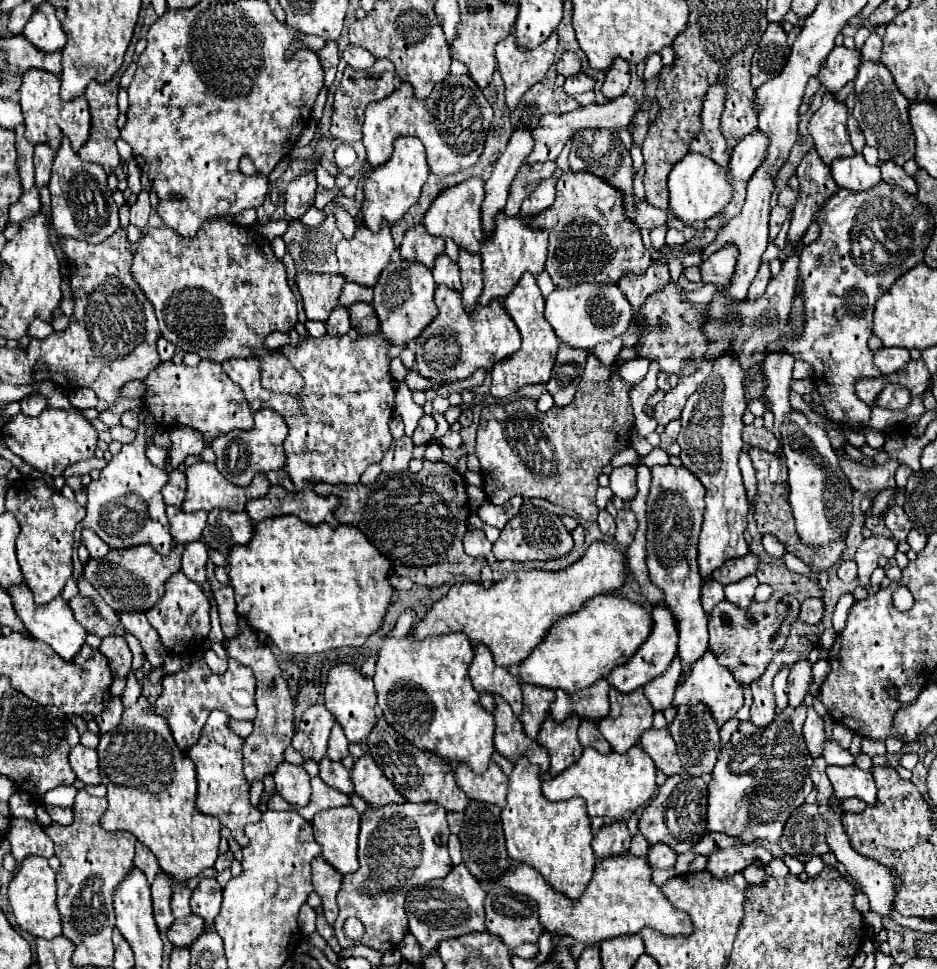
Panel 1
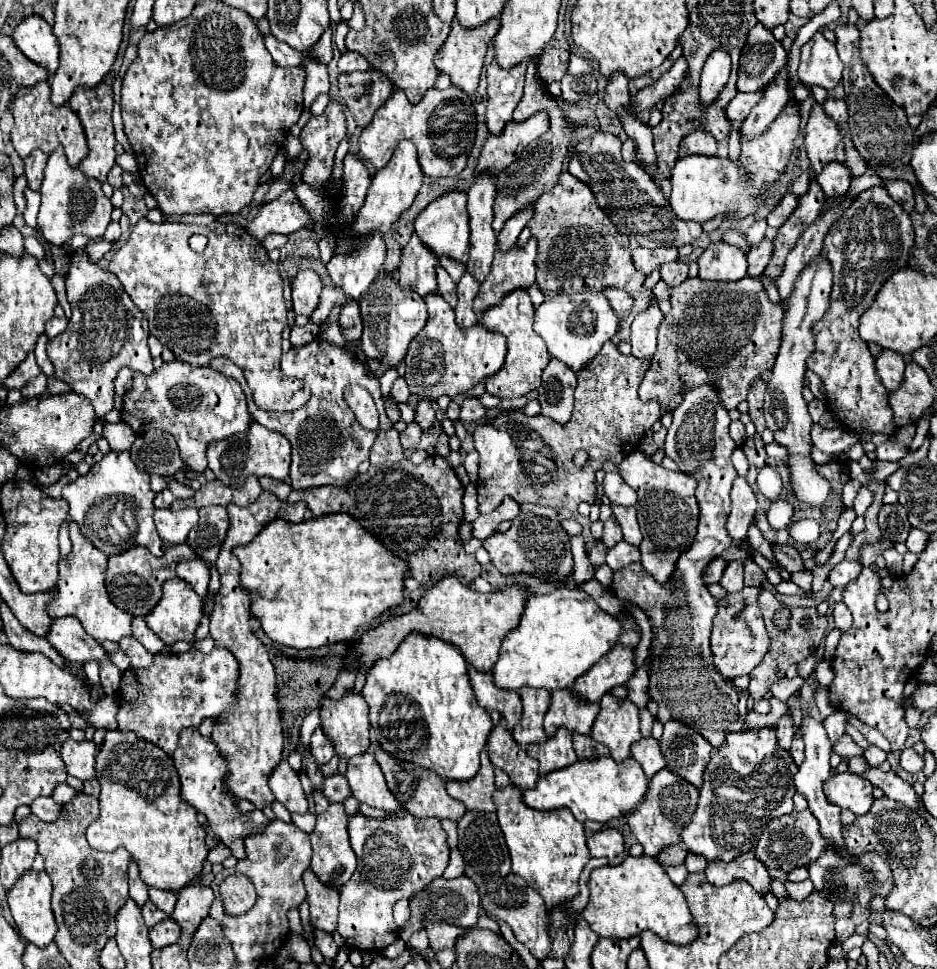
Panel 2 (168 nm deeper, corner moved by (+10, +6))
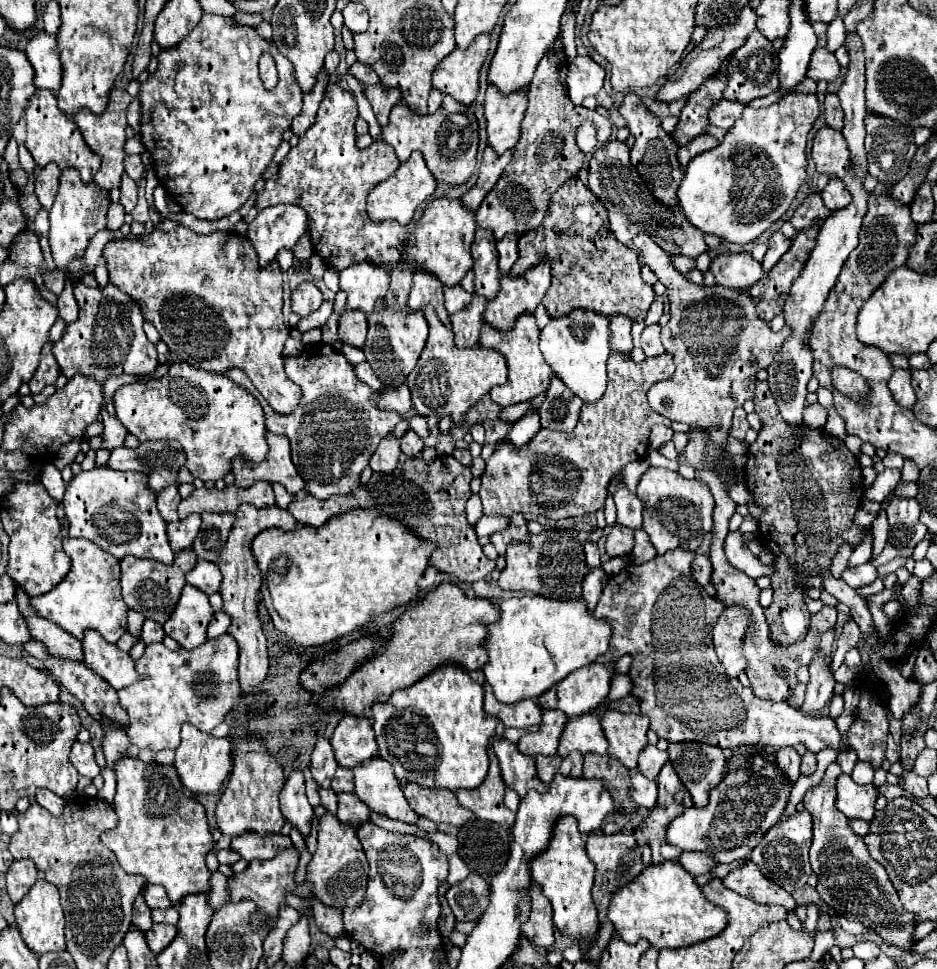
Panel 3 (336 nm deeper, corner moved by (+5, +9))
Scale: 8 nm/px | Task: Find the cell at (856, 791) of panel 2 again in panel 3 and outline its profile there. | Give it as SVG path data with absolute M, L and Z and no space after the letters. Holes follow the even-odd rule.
M840 774L836 780L836 808L844 812L848 818L862 818L866 822L874 816L874 802L878 798L878 790L874 784L856 784L852 776Z

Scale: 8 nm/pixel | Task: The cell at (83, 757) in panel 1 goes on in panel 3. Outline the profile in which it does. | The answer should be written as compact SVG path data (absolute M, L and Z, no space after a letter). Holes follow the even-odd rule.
M74 742L72 750L70 750L70 762L86 778L96 778L100 774L100 766L94 760L94 748L92 748L92 744Z

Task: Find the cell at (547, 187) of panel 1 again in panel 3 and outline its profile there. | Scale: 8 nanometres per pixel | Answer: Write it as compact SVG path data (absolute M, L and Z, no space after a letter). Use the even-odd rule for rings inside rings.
M506 234L502 240L498 240L496 248L500 258L500 272L506 274L518 258L518 234Z

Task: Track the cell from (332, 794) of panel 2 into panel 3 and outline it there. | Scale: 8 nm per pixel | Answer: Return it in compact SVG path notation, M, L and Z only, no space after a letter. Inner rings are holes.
M338 792L338 812L336 814L342 822L350 822L358 826L360 822L368 820L370 810L364 806L364 802L360 802L360 798L356 798L354 792Z

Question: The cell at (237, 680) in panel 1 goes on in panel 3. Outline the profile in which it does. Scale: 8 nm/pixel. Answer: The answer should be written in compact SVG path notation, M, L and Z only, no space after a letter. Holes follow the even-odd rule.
M228 634L206 640L194 650L180 648L172 652L164 644L146 646L144 656L136 662L136 672L144 674L144 678L118 692L120 706L128 714L126 732L130 744L152 752L176 750L184 722L190 722L200 732L210 732L234 710L240 698L236 666L238 646Z

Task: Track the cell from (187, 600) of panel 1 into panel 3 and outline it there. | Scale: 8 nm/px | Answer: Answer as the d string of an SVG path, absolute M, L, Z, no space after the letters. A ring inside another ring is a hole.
M184 586L180 602L170 618L164 622L166 636L174 638L182 648L194 650L206 642L206 626L214 610L208 602L208 596L194 586Z

